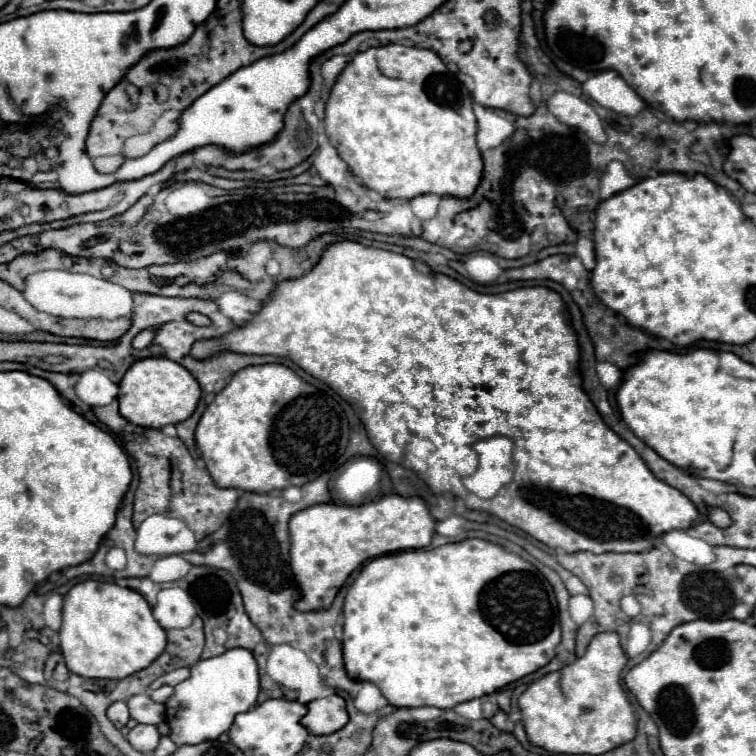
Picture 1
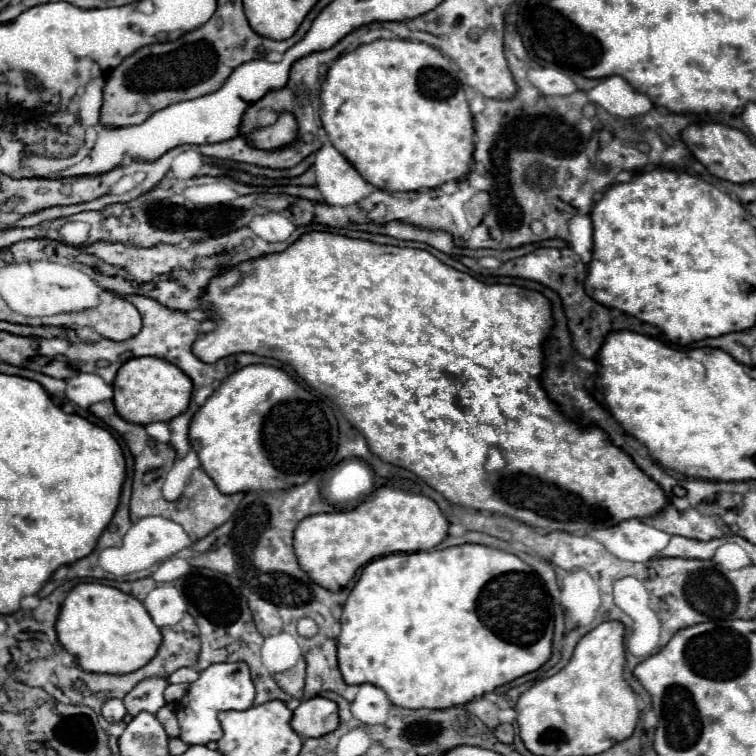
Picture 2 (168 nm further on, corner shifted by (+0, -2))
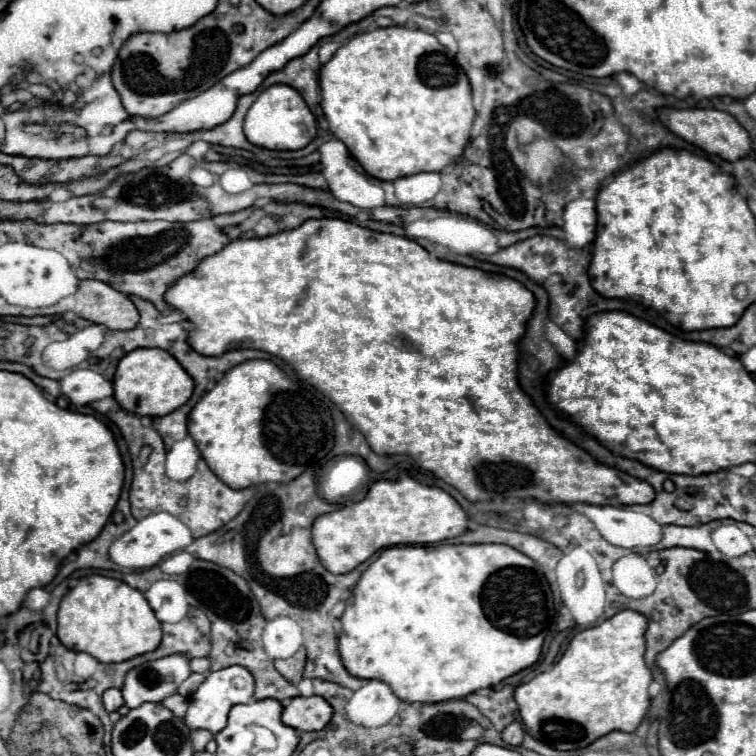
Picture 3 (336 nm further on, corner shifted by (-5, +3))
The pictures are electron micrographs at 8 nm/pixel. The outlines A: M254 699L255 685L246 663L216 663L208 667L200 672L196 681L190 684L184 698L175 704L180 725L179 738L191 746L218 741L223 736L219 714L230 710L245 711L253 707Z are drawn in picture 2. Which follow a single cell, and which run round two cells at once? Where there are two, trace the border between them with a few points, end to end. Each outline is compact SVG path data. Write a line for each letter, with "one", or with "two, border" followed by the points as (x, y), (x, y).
A: one

